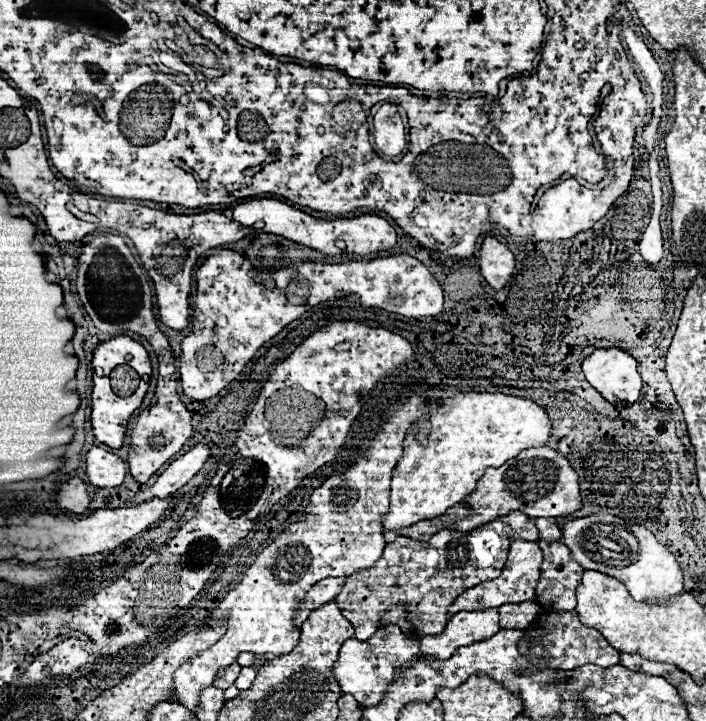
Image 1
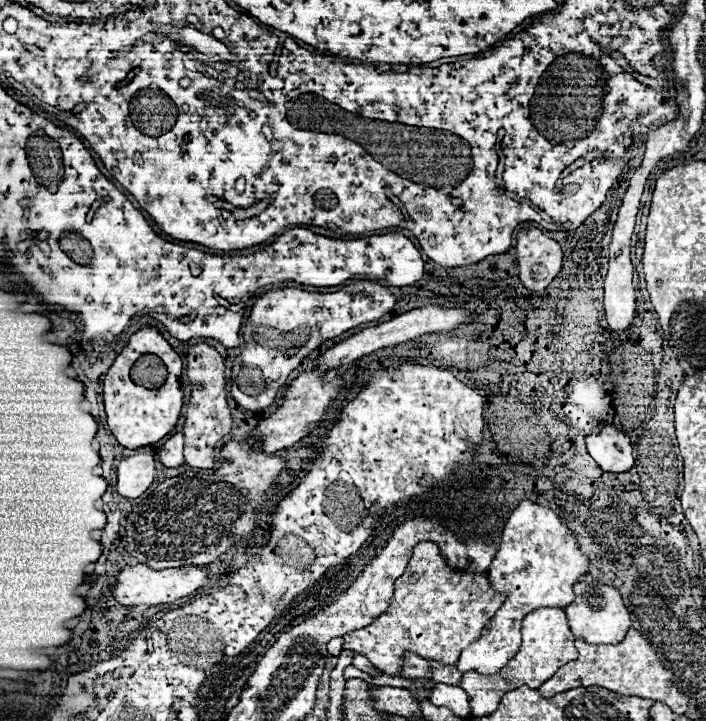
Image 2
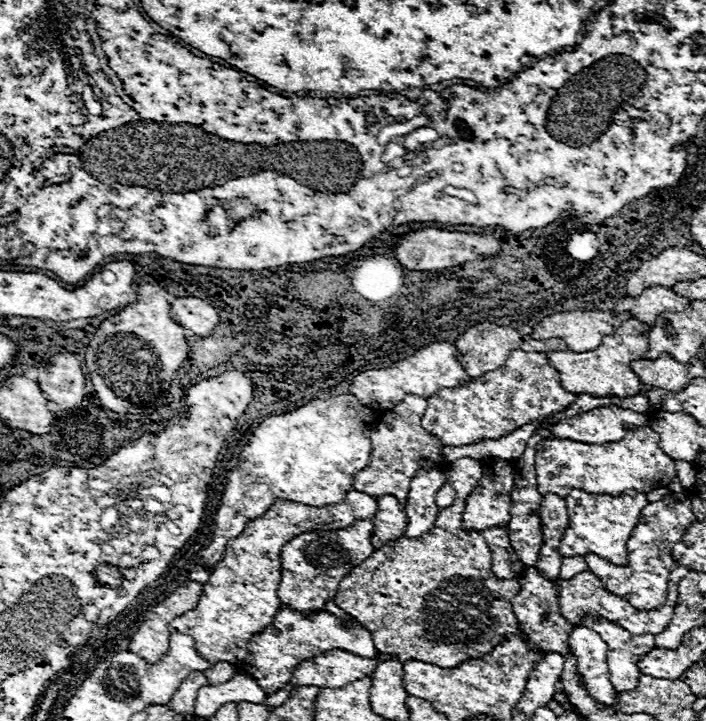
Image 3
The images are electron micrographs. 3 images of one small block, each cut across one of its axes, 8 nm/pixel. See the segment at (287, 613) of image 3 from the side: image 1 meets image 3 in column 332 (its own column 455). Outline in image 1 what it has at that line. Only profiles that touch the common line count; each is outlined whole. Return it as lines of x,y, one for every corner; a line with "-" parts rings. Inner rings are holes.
474,610
474,612
458,612
438,636
424,636
420,640
420,650
424,656
434,660
450,658
452,652
460,646
468,646
474,642
482,642
492,638
500,630
498,626
498,610

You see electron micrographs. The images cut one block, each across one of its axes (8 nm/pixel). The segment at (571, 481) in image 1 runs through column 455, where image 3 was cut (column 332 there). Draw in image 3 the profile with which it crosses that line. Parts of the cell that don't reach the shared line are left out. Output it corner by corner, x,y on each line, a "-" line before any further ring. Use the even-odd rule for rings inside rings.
350,490
348,498
344,498
340,506
324,506
320,510
312,506
298,506
296,502
272,504
270,510
264,516
254,518
240,536
228,540
224,558
212,570
208,584
202,584
198,606
170,624
172,634
190,636
196,652
208,662
230,662
234,666
244,662
250,638
270,626
282,608
278,598
282,548
304,532
340,530
360,518
372,518
372,514
376,514
376,500
358,490

